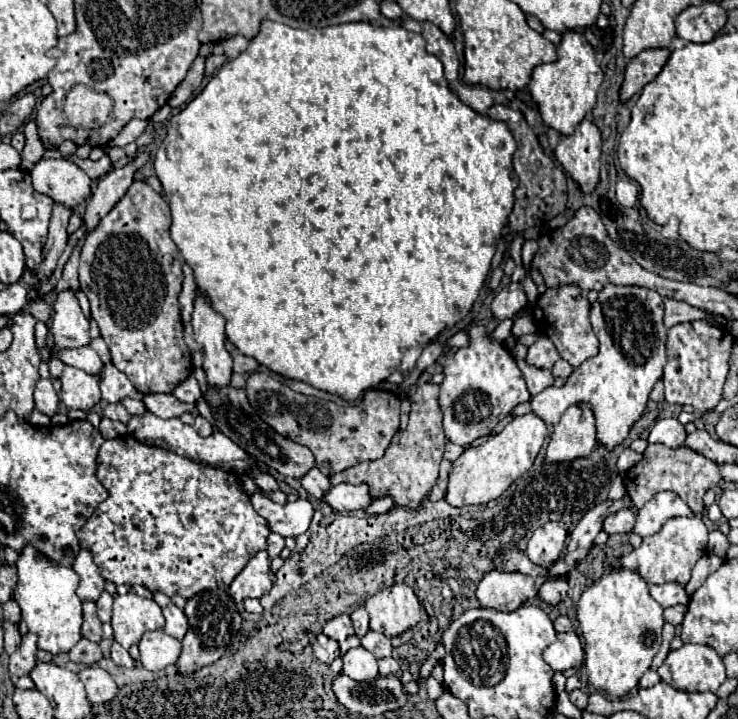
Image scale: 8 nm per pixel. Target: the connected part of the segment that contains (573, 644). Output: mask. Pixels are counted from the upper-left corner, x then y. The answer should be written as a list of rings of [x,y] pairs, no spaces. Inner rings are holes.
[[[560,633],[558,639],[544,651],[544,661],[554,671],[566,671],[570,667],[580,667],[582,657],[582,643],[576,633]]]

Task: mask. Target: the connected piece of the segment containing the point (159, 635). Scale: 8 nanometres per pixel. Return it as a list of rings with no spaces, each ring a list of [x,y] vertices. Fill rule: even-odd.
[[[146,631],[138,643],[140,661],[148,671],[162,671],[174,665],[180,657],[180,641],[166,635],[164,631]]]

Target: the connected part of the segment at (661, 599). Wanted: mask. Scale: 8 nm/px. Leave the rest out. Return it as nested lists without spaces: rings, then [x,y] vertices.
[[[664,583],[664,585],[650,585],[650,595],[656,599],[664,609],[674,607],[678,603],[688,603],[688,595],[684,591],[684,585],[678,583]]]

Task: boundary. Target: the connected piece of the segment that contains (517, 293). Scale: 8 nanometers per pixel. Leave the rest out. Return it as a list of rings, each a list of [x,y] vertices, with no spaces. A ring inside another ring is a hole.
[[[510,283],[496,293],[490,309],[492,309],[494,317],[498,321],[502,321],[502,319],[512,319],[526,305],[528,305],[528,301],[526,301],[526,293],[524,293],[522,285],[520,283]]]

